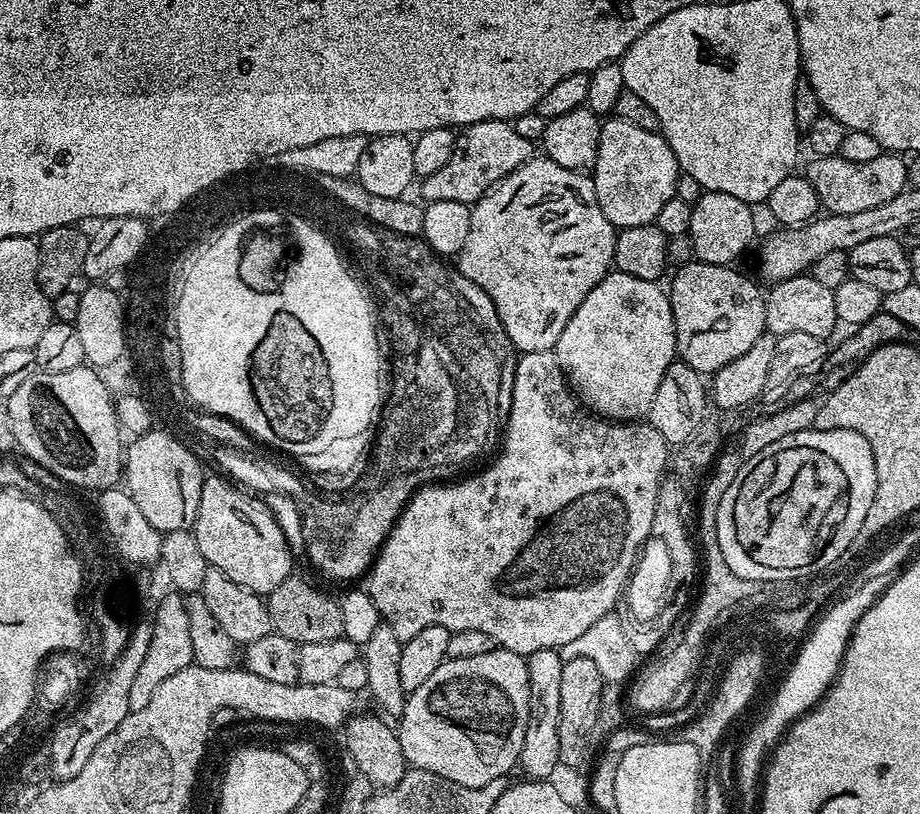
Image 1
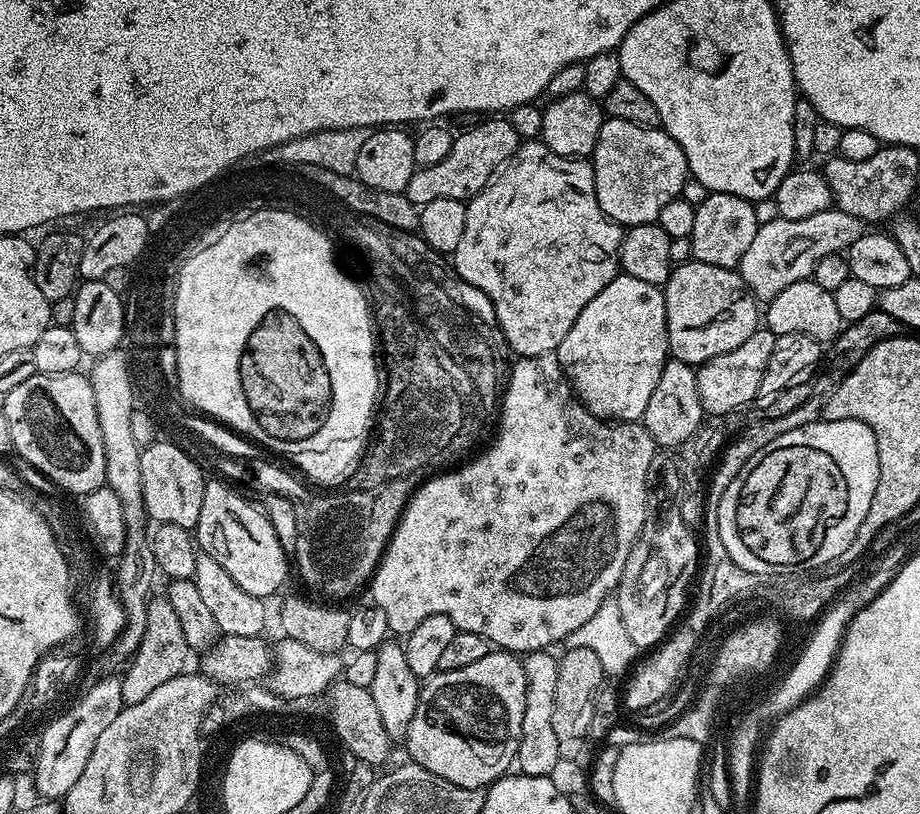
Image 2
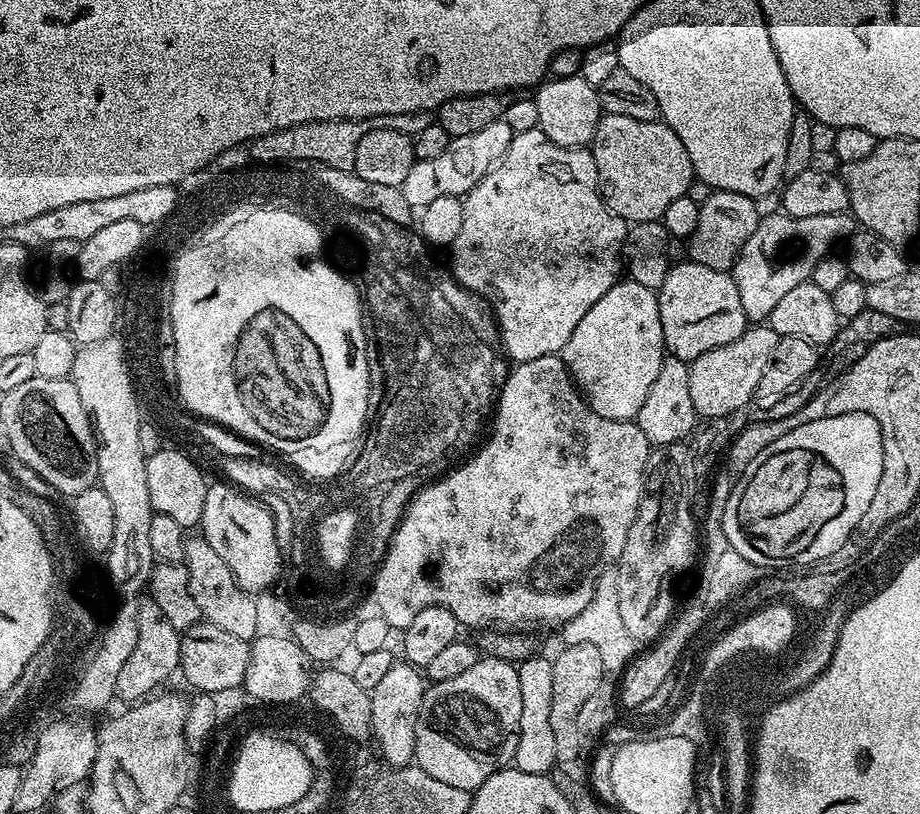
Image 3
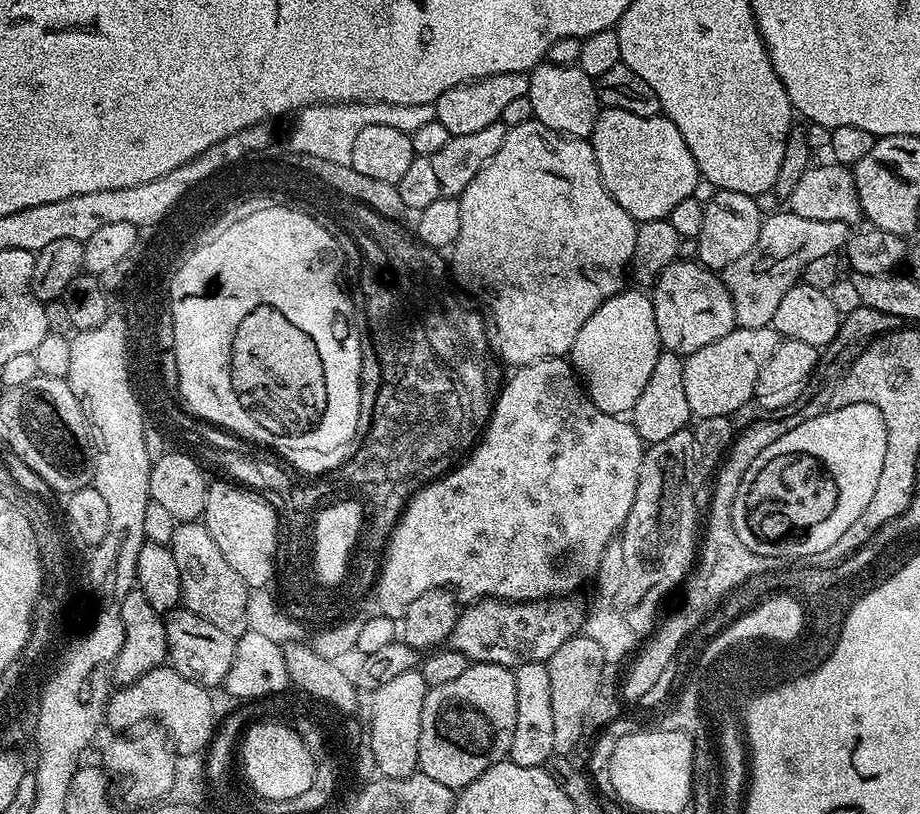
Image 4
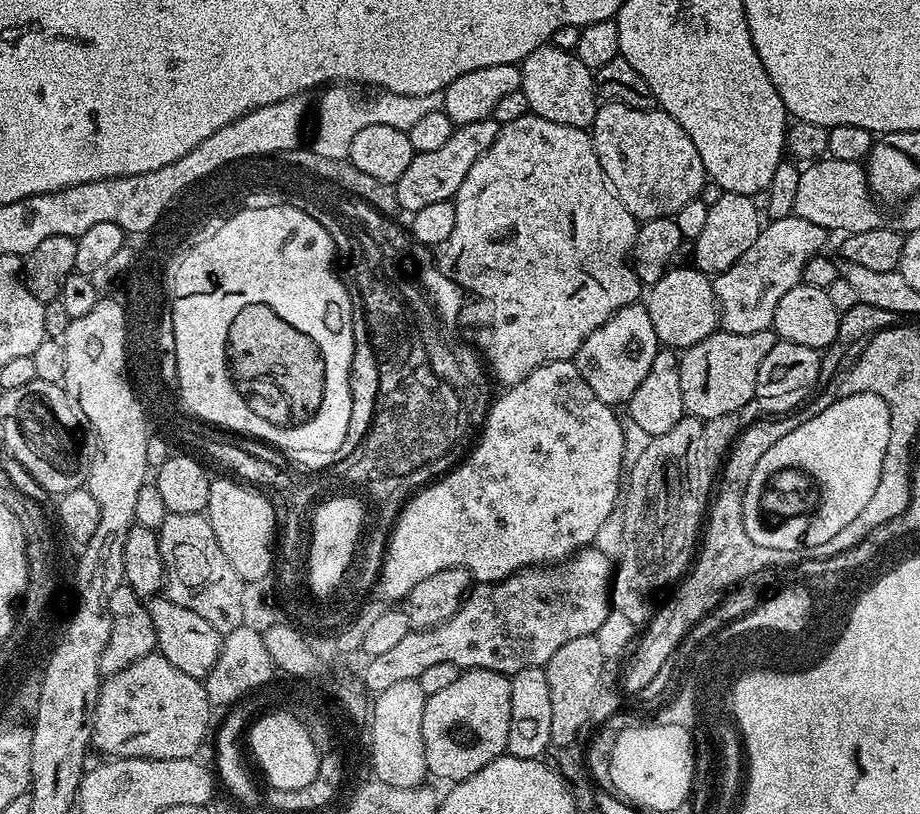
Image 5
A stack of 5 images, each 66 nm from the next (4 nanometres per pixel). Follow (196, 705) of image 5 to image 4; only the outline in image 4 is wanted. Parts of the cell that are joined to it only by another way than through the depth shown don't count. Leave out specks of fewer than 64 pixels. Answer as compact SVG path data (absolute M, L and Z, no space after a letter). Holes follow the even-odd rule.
M171 666L152 668L142 674L142 678L117 687L109 695L106 724L107 727L120 728L116 730L136 730L145 722L155 721L164 729L173 749L181 757L196 756L200 751L201 755L211 744L218 727L218 715L212 705L211 694L207 687L184 678Z

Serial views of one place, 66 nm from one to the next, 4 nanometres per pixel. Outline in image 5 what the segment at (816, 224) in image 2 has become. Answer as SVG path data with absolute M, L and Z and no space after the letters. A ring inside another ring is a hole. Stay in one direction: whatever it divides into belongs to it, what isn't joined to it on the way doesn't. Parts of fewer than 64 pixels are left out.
M798 215L778 216L769 219L763 225L754 238L754 246L730 266L730 270L720 272L712 280L712 289L716 295L716 303L720 309L720 324L723 331L733 332L734 334L758 334L767 332L774 322L774 309L778 307L778 301L795 284L802 281L802 270L811 256L823 253L825 251L824 243L830 240L830 234L822 226L814 226L814 222L806 222L806 218Z

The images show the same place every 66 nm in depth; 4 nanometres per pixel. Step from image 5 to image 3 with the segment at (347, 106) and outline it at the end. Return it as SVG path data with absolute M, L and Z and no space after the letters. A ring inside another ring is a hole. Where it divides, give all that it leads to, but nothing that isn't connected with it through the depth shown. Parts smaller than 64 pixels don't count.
M411 112L402 115L376 115L368 119L332 119L318 122L300 123L296 127L287 127L268 135L266 142L260 142L258 154L268 157L273 164L290 163L294 161L318 161L338 170L352 171L354 155L358 142L364 134L372 129L398 130L407 136L415 137L434 122L429 112Z

